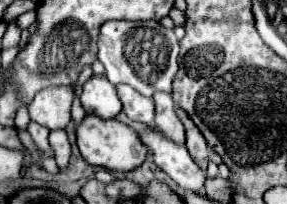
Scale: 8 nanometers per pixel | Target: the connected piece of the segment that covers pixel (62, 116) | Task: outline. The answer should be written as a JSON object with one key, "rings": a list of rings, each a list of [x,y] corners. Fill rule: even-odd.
{"rings":[[[51,86],[45,90],[39,90],[33,102],[27,106],[29,116],[33,122],[39,122],[41,126],[49,130],[65,128],[71,120],[71,102],[73,102],[73,88],[71,86]]]}

